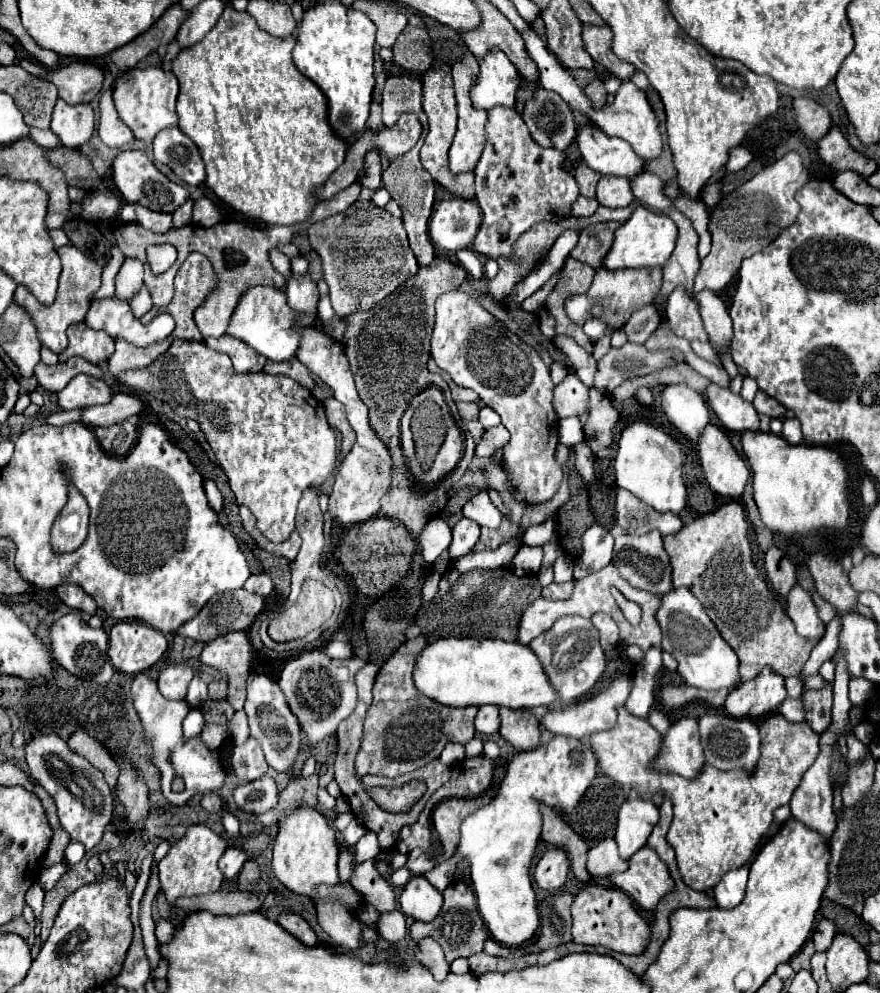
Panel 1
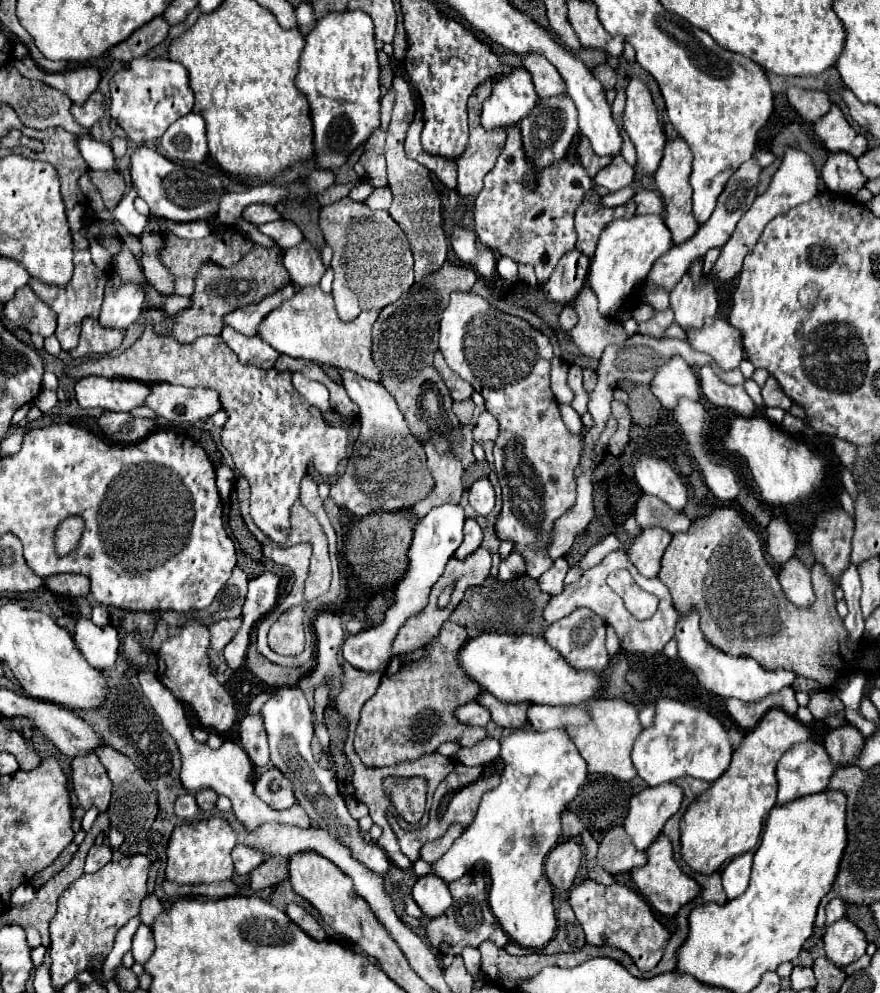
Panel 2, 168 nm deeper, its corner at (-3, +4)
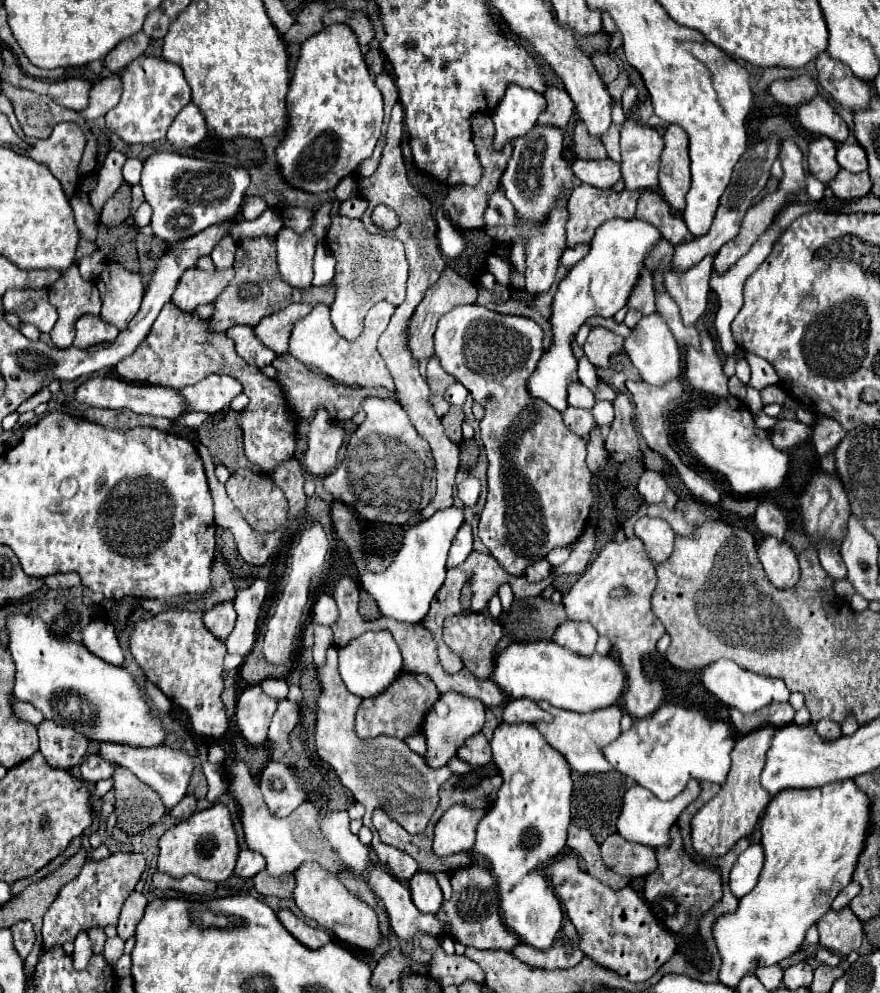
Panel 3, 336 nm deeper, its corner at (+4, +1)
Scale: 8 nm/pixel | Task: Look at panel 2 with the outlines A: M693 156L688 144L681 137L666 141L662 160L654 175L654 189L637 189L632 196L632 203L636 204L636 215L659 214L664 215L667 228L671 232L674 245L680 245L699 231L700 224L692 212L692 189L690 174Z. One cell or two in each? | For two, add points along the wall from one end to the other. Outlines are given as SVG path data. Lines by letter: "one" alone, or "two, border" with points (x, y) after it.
A: two, border (654, 189), (658, 191), (663, 202), (663, 213)

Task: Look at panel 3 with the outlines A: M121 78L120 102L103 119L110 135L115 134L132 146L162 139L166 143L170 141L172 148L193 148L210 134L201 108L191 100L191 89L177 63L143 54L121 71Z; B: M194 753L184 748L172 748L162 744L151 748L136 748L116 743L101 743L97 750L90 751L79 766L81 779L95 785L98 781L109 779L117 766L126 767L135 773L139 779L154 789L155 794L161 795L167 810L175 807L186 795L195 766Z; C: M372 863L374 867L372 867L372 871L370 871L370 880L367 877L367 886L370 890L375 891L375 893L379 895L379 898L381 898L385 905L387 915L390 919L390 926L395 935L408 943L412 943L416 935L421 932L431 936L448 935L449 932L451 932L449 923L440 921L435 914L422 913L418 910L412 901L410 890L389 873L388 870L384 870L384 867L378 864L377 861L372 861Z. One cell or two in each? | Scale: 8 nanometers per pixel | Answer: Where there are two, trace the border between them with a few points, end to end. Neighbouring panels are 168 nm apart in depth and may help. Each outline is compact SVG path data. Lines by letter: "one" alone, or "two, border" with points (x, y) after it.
A: two, border (190, 99), (175, 115), (167, 128), (166, 140)
B: two, border (97, 750), (103, 758), (110, 759), (117, 765)
C: one

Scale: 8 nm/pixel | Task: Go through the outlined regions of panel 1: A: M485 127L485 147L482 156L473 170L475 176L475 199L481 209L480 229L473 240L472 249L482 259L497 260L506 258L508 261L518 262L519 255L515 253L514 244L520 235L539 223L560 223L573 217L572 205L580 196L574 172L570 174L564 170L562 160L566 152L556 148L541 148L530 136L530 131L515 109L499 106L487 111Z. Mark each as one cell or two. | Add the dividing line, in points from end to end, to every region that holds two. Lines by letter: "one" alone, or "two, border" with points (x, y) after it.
A: one

